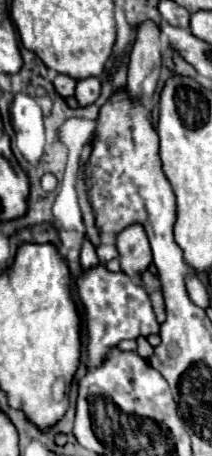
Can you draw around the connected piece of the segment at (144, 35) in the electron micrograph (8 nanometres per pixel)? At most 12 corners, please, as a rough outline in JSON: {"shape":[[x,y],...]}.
{"shape":[[139,24],[127,92],[151,98],[161,68],[161,28]]}

